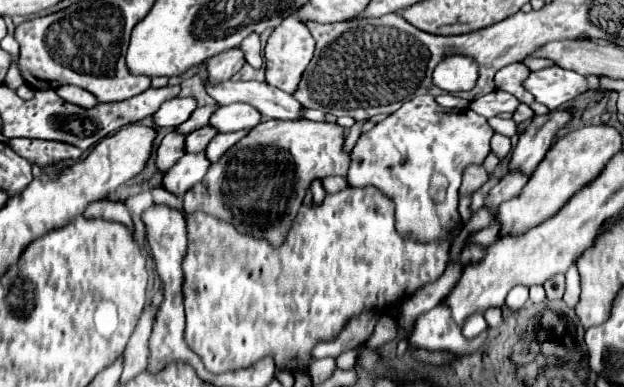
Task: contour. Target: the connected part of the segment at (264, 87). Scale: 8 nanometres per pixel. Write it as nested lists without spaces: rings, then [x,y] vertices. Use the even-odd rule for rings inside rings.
[[[205,82],[205,90],[223,106],[233,102],[245,102],[259,110],[265,118],[275,120],[301,120],[303,118],[303,106],[287,92],[267,84],[267,82],[233,82],[219,86],[209,86]]]

